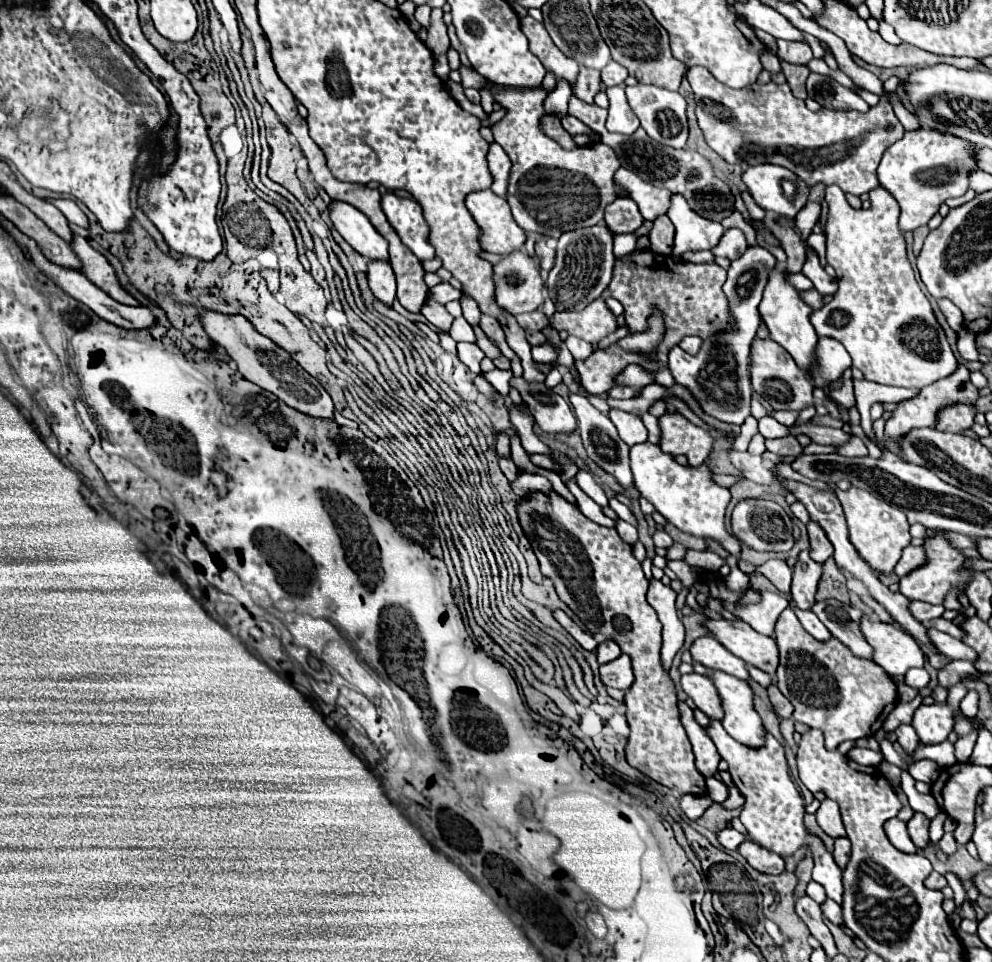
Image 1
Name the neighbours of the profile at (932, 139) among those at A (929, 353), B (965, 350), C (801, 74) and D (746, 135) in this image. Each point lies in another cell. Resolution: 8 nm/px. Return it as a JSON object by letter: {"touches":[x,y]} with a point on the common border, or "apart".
{"A":{"touches":[896,202]},"B":"apart","C":"apart","D":{"touches":[883,154]}}

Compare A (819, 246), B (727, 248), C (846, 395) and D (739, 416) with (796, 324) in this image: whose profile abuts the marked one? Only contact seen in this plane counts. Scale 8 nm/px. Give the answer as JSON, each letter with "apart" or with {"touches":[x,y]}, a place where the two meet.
{"A":"apart","B":"apart","C":"apart","D":{"touches":[763,289]}}

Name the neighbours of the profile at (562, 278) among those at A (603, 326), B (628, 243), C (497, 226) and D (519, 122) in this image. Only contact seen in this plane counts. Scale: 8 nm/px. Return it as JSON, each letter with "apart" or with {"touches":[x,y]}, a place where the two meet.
{"A":{"touches":[580,309]},"B":{"touches":[612,249]},"C":"apart","D":{"touches":[580,228]}}

